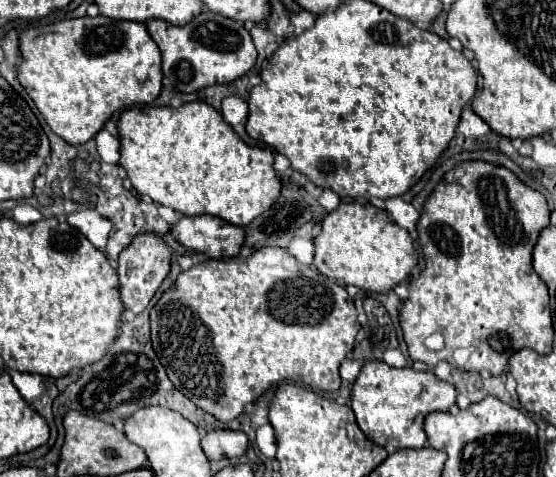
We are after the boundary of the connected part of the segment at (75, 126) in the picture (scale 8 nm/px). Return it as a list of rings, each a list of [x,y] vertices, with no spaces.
[[[105,16],[61,20],[57,24],[23,30],[19,34],[19,50],[23,60],[17,64],[17,78],[21,86],[35,102],[49,128],[71,144],[91,140],[117,110],[133,104],[149,104],[161,92],[161,52],[141,22],[111,20]]]

